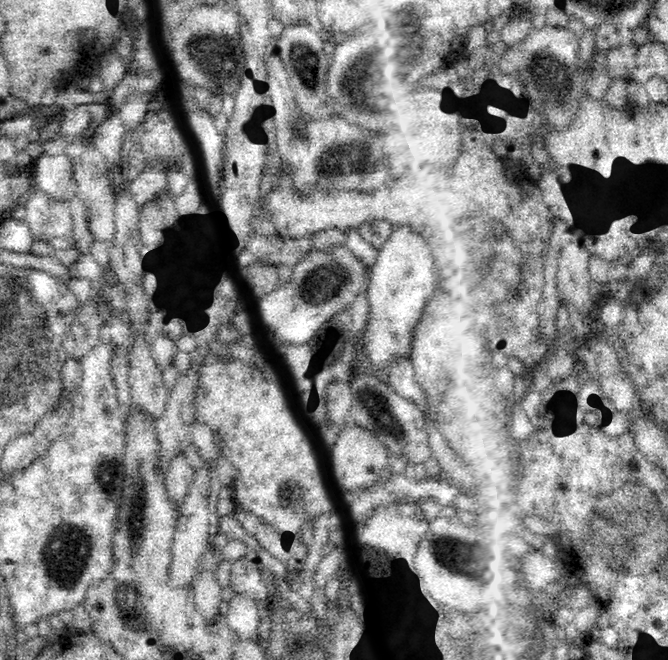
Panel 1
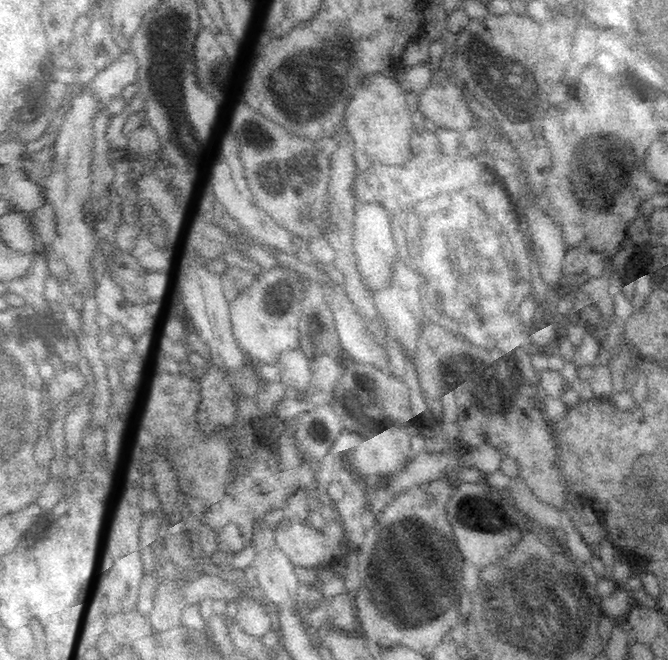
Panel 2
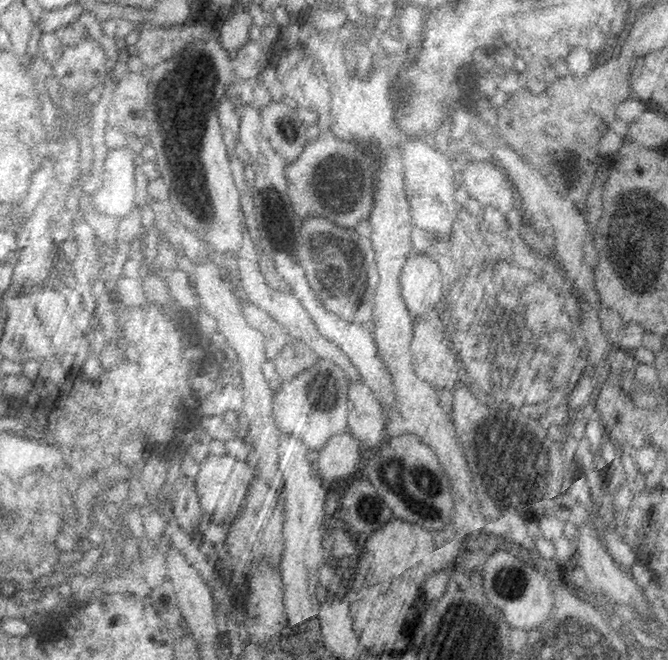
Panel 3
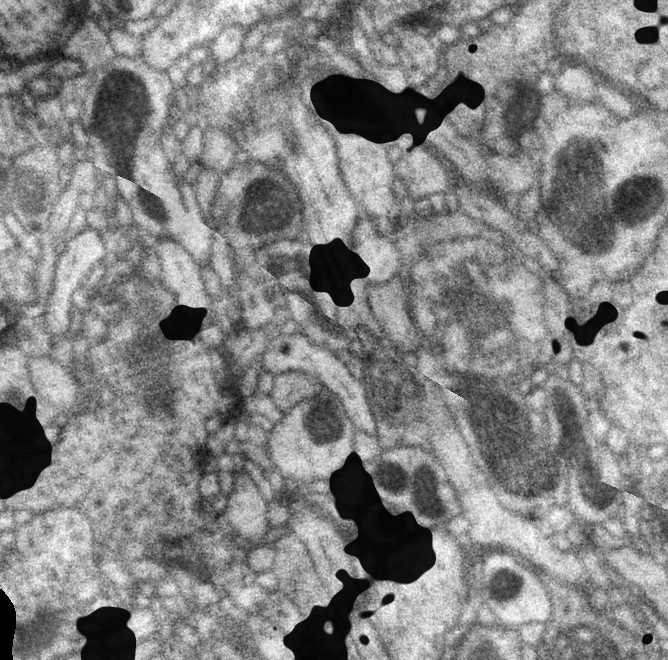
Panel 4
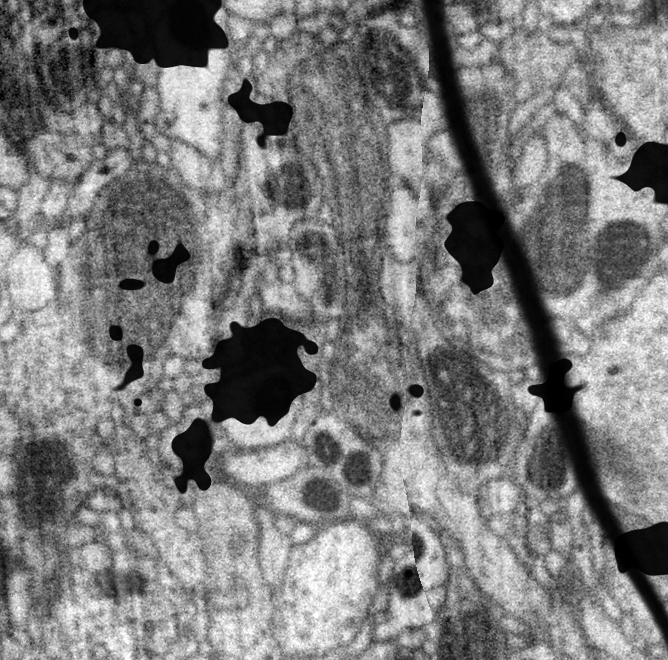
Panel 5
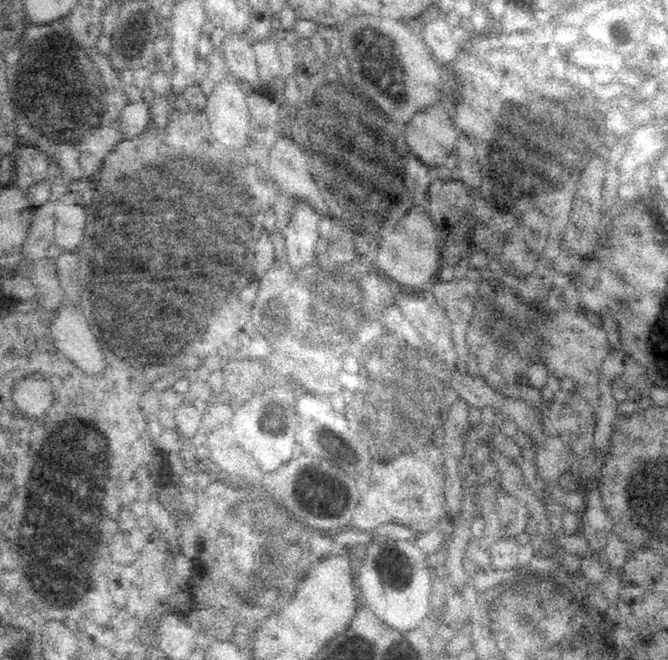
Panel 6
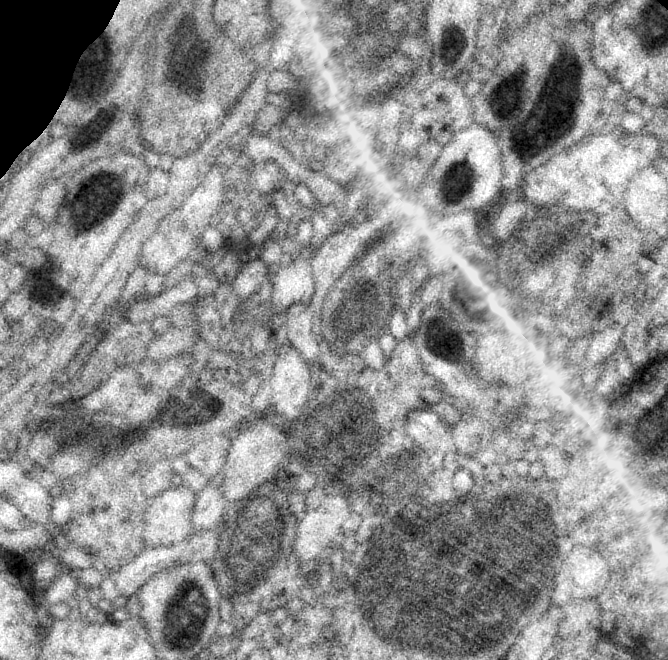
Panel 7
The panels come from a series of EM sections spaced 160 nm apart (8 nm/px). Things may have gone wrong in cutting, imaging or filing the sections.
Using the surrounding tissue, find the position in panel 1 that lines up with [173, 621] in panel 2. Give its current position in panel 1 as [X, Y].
[162, 609]

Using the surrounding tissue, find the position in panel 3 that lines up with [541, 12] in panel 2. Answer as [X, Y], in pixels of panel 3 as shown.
[581, 81]

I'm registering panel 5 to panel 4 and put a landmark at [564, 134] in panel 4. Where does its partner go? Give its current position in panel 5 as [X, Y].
[567, 158]

